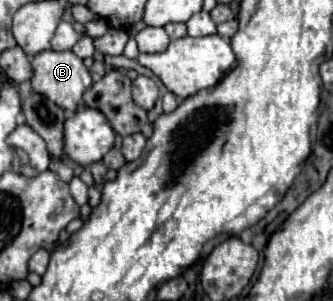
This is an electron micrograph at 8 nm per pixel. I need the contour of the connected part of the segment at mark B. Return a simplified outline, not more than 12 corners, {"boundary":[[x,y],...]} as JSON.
{"boundary":[[74,51],[32,59],[32,89],[76,109],[92,75]]}

